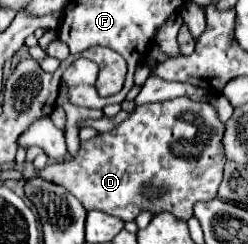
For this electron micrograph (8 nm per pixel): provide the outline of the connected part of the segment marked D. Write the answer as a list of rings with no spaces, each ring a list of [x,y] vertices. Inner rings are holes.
[[[187,97],[147,103],[135,107],[131,117],[113,131],[83,141],[77,157],[65,159],[63,163],[51,163],[45,169],[35,171],[35,177],[69,189],[87,211],[97,209],[123,221],[135,221],[143,209],[153,215],[169,211],[187,221],[193,217],[193,203],[217,197],[225,165],[221,145],[223,133],[225,125],[219,121],[217,109],[211,103],[197,103]],[[149,179],[167,187],[165,199],[145,201],[141,197],[133,183],[145,183]]]

